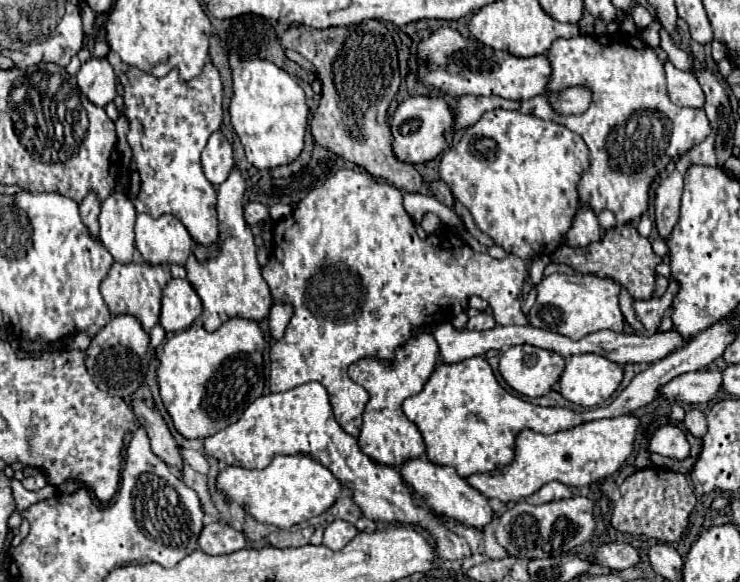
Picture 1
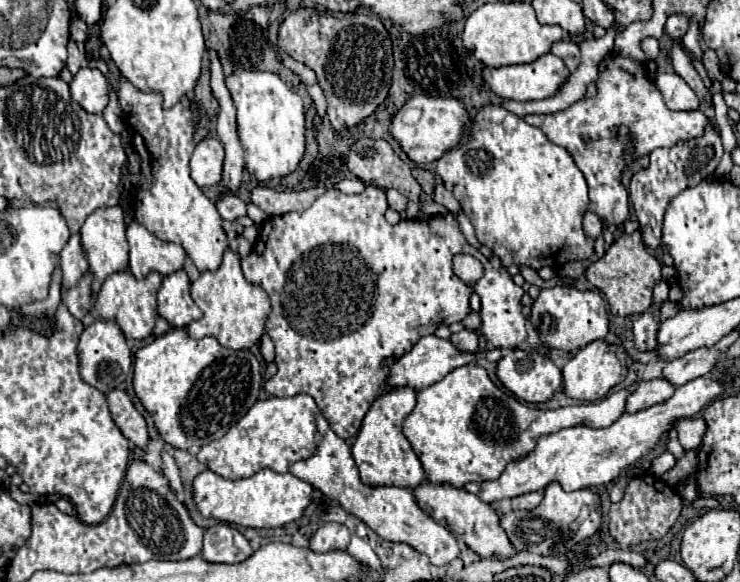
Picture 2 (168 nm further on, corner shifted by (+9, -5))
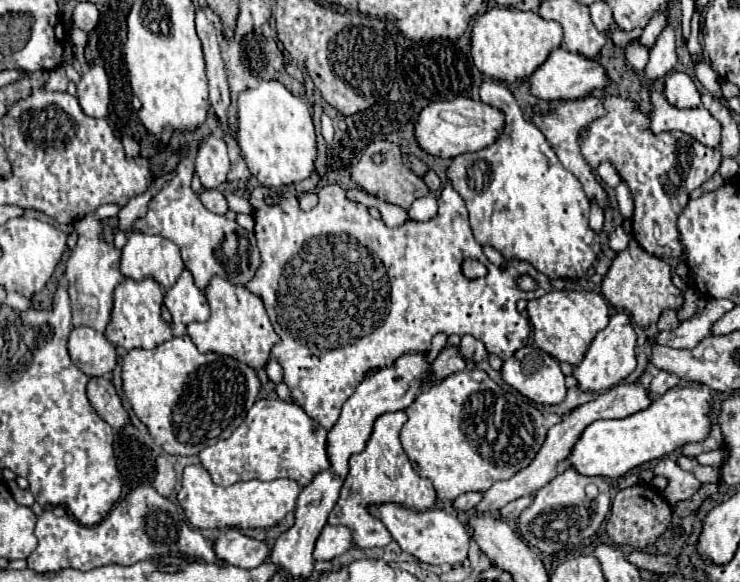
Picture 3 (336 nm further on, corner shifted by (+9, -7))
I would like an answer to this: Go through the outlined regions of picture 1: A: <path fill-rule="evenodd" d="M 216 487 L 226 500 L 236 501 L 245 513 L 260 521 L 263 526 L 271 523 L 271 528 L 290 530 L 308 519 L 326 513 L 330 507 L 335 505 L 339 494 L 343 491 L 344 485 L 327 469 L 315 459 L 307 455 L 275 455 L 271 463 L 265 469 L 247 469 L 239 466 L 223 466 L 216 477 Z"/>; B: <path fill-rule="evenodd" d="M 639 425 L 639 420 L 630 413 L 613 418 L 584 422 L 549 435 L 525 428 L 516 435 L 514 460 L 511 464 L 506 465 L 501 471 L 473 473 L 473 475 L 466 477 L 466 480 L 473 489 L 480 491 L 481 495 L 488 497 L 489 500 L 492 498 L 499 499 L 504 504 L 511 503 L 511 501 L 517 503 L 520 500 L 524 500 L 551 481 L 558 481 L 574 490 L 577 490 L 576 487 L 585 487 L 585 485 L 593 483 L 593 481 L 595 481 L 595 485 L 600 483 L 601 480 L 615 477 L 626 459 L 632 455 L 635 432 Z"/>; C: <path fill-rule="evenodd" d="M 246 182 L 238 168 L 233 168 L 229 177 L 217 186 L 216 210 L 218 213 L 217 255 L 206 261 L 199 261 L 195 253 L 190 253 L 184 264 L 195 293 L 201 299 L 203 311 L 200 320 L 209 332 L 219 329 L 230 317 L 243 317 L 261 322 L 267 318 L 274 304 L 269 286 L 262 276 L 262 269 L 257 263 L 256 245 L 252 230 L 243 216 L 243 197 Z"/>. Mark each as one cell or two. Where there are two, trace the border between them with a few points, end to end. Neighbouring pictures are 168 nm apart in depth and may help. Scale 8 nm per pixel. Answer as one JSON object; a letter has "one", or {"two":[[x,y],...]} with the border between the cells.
{"A":"one","B":"one","C":"one"}

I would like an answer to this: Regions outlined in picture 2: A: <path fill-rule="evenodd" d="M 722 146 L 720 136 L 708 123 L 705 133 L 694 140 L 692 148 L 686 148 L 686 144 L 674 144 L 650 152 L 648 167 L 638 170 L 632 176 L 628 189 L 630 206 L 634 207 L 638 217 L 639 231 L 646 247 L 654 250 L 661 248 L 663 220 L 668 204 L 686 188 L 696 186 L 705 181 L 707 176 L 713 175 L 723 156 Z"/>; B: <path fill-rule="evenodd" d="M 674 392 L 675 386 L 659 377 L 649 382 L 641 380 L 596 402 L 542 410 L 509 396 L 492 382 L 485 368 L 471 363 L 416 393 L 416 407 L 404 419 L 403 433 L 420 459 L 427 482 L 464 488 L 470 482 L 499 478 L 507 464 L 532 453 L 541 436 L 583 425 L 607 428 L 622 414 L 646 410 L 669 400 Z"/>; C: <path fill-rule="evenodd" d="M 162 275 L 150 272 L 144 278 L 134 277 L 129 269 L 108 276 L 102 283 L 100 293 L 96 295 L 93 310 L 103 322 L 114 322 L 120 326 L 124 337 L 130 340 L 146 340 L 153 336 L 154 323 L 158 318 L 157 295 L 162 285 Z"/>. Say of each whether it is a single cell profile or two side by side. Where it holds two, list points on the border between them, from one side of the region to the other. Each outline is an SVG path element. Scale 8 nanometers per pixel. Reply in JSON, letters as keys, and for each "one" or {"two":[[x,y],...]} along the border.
{"A":"one","B":{"two":[[633,386],[625,399],[623,408],[625,412]]},"C":"one"}

